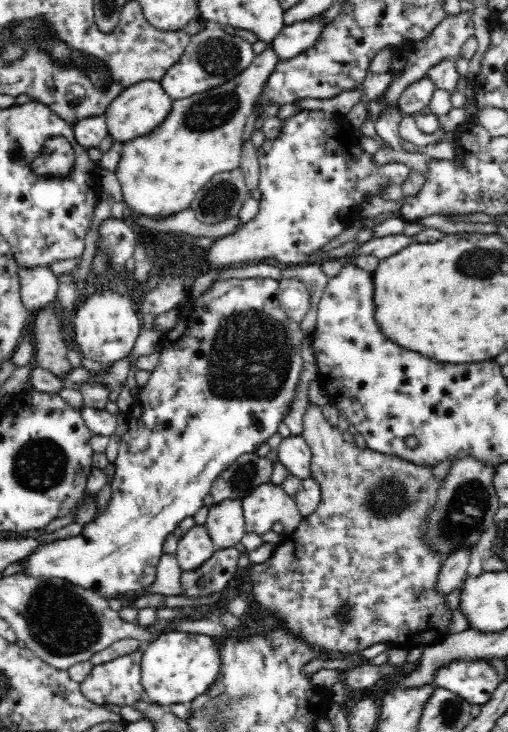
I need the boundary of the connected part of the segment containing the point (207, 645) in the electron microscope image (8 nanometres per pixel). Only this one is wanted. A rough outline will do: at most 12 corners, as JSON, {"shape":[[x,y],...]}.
{"shape":[[170,631],[143,647],[141,683],[159,706],[206,694],[220,641]]}

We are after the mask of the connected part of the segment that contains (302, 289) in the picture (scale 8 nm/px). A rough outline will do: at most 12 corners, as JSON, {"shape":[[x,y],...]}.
{"shape":[[298,278],[278,283],[286,315],[302,322],[310,309],[309,289]]}

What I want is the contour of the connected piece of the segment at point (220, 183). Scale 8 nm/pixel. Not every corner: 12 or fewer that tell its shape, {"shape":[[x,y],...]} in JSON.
{"shape":[[240,167],[216,173],[190,209],[205,226],[235,218],[250,190]]}

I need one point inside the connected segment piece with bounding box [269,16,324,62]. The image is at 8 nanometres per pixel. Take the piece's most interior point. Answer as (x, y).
(293, 40)

